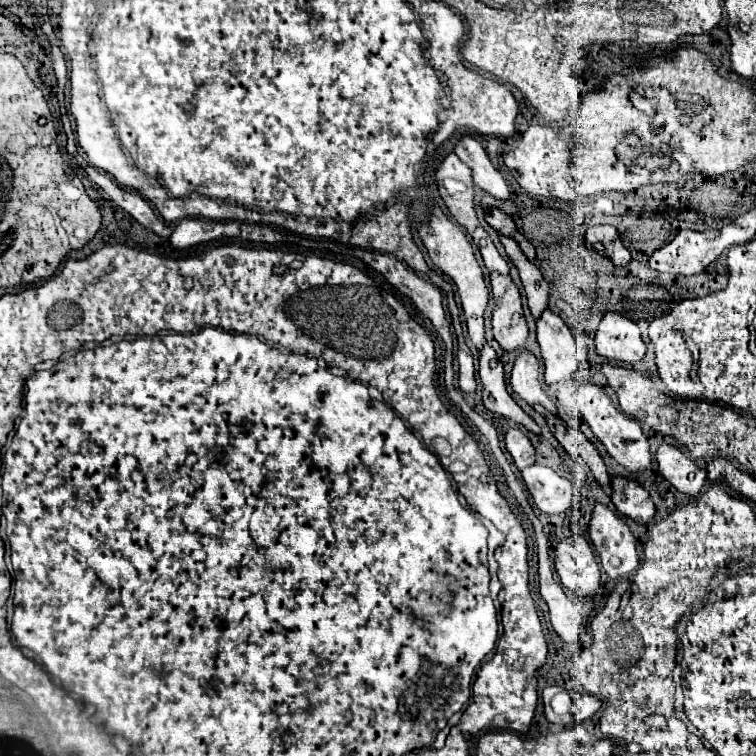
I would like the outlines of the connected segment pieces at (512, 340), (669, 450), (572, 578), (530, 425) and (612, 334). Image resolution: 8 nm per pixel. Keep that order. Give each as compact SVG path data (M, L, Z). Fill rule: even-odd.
M498 272L490 274L490 282L496 302L492 314L494 338L504 350L520 350L524 348L528 336L528 326L522 314L520 290L510 276L502 276Z
M662 442L654 452L660 474L678 490L688 496L700 494L706 482L706 470L698 466L692 458L688 458L674 444Z
M560 542L554 550L554 566L564 588L580 592L584 596L594 596L600 586L600 566L594 558L588 542L580 544Z
M484 344L482 350L478 350L478 362L480 362L480 382L482 382L482 402L484 406L504 418L510 418L524 428L532 430L534 434L540 434L540 426L514 402L514 398L506 390L506 378L502 370L502 362L498 360L496 352L492 346Z
M618 312L604 314L602 322L598 324L594 342L596 342L596 352L602 358L618 362L634 364L642 360L646 352L646 344L642 340L638 324Z

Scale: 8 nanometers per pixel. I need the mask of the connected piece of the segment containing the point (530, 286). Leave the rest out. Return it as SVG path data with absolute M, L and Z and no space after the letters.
M500 234L500 242L504 244L504 250L508 254L508 258L514 262L514 266L520 272L524 290L526 290L526 298L528 298L528 308L532 312L534 318L538 318L542 314L542 310L548 306L548 282L542 278L540 270L536 268L534 262L530 262L522 250L518 248L518 244L506 236Z

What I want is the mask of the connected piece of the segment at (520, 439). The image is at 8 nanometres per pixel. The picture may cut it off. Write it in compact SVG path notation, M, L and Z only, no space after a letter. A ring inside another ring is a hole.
M510 428L506 432L506 448L514 458L514 464L518 470L524 470L526 466L534 464L534 446L528 440L528 436L520 428Z

